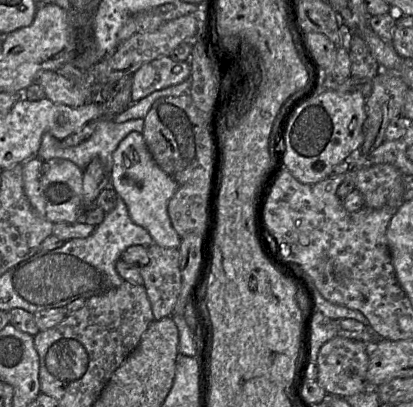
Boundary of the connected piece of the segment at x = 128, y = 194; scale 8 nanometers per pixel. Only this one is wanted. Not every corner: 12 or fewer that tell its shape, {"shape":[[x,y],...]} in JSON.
{"shape":[[139,132],[112,154],[111,184],[155,244],[178,248],[177,182]]}

